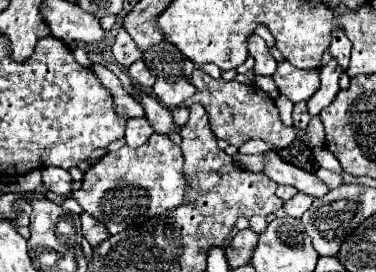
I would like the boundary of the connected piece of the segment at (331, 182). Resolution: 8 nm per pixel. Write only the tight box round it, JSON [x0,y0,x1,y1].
[316,168,344,190]

